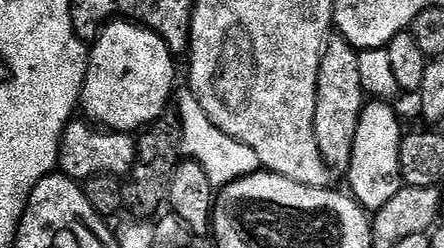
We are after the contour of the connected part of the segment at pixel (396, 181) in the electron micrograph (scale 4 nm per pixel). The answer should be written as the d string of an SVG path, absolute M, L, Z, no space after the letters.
M368 102L359 114L357 137L353 137L353 157L345 178L351 186L351 198L368 213L379 211L381 205L397 197L397 193L405 186L405 177L399 171L405 128L399 124L399 115L393 107L390 102Z

